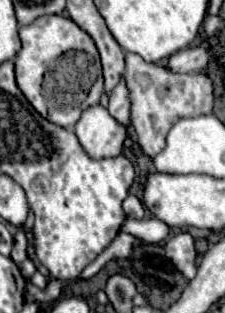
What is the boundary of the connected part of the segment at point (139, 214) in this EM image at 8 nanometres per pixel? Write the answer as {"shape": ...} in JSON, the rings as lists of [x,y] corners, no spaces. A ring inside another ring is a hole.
{"shape":[[[129,194],[129,196],[125,198],[123,210],[125,210],[125,214],[131,216],[131,218],[139,218],[139,220],[141,220],[141,218],[145,216],[145,206],[143,206],[143,202],[141,202],[137,196],[133,196],[133,194]]]}

